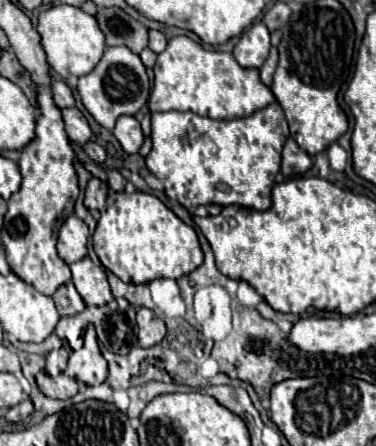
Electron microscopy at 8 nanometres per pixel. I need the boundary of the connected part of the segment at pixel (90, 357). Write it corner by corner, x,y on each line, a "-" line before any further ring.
89,324
84,335
85,345
73,351
67,365
67,375
87,385
101,385
109,375
109,365
97,345
95,328

